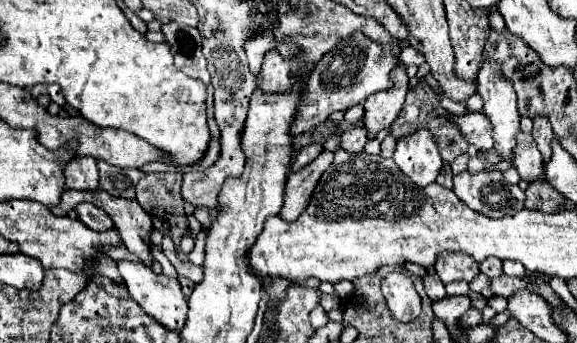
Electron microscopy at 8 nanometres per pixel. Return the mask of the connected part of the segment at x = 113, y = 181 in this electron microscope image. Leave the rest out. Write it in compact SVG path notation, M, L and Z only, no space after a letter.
M98 161L100 169L100 189L114 195L114 197L124 197L124 199L134 199L134 187L144 175L142 171L136 169L120 169L114 167L106 161Z

